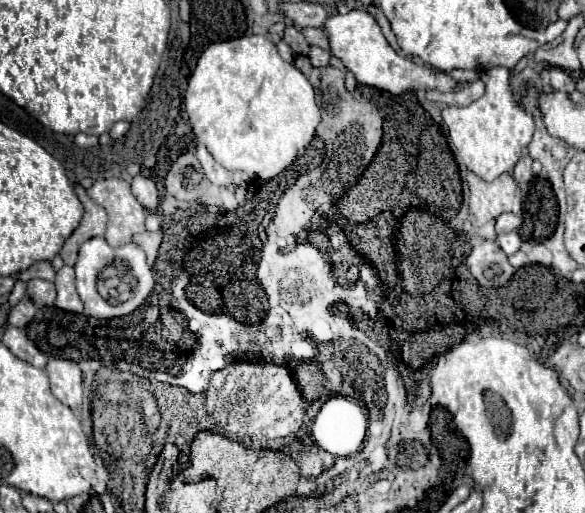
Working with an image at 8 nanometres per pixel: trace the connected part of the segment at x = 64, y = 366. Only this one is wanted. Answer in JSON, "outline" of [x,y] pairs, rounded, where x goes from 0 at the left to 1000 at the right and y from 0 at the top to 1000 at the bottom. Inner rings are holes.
{"outline":[[[84,698],[77,721],[87,741],[87,764],[121,799],[132,799],[142,780],[142,733],[132,706]]]}

